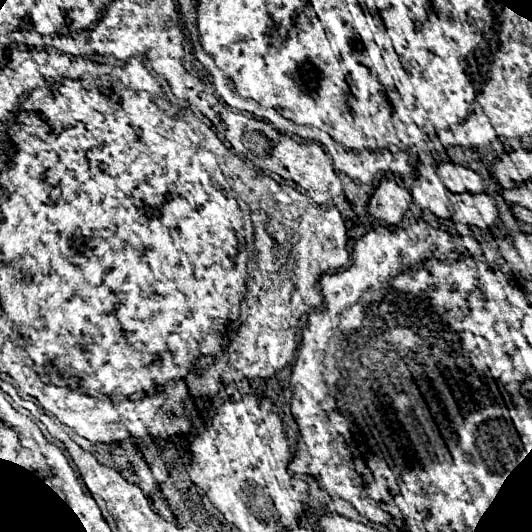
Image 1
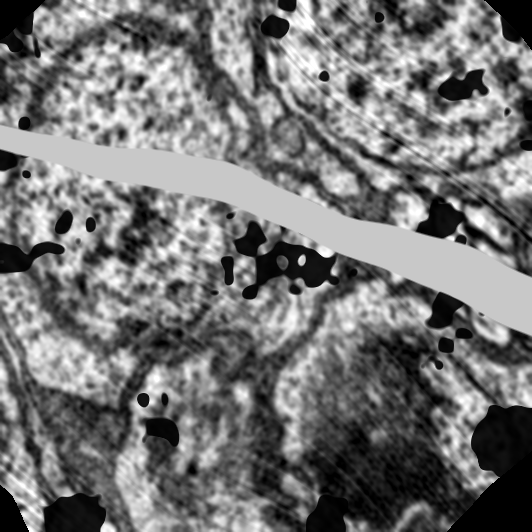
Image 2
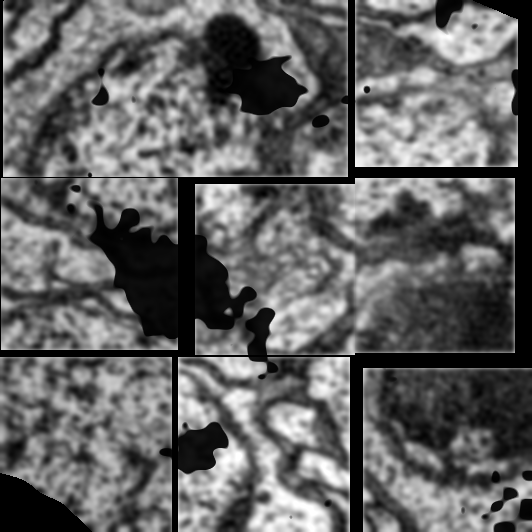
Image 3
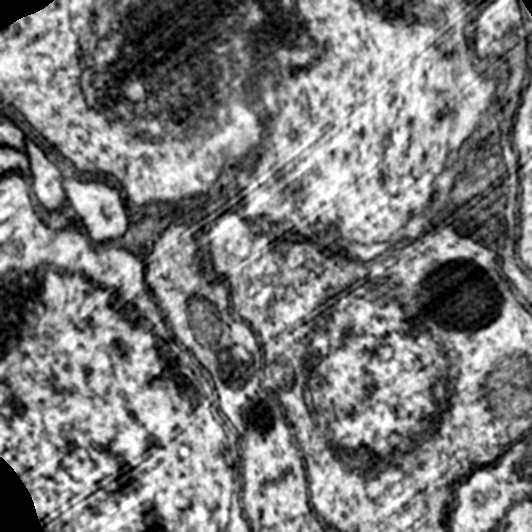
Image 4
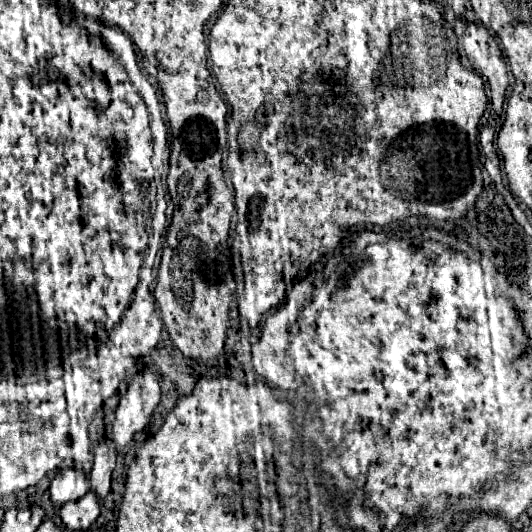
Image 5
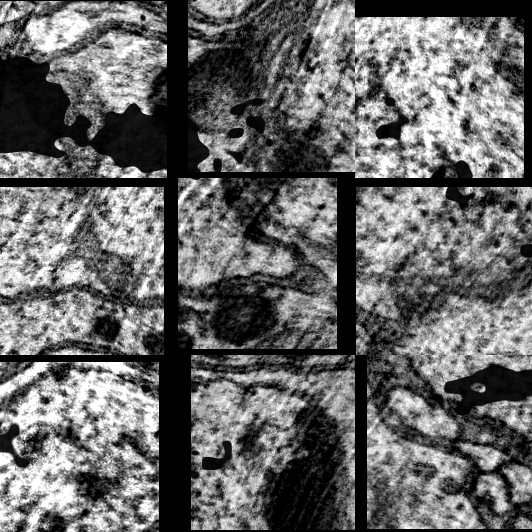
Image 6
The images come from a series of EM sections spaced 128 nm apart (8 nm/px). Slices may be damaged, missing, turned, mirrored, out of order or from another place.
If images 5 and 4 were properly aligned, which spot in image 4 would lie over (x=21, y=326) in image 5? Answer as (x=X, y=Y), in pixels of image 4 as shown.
(x=12, y=330)

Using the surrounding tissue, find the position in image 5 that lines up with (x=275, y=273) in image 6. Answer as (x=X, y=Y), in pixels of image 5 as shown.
(x=255, y=291)

